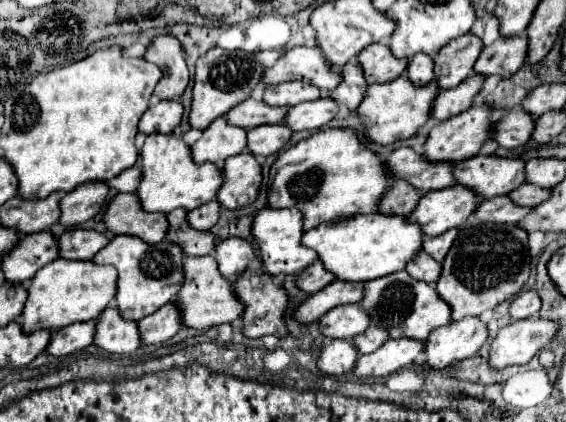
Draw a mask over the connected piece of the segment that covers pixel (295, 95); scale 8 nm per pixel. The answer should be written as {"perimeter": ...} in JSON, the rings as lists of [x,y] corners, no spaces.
{"perimeter":[[[286,82],[280,86],[268,86],[264,90],[264,102],[268,106],[286,106],[292,108],[300,102],[318,100],[320,90],[316,86],[308,86],[304,82]]]}

